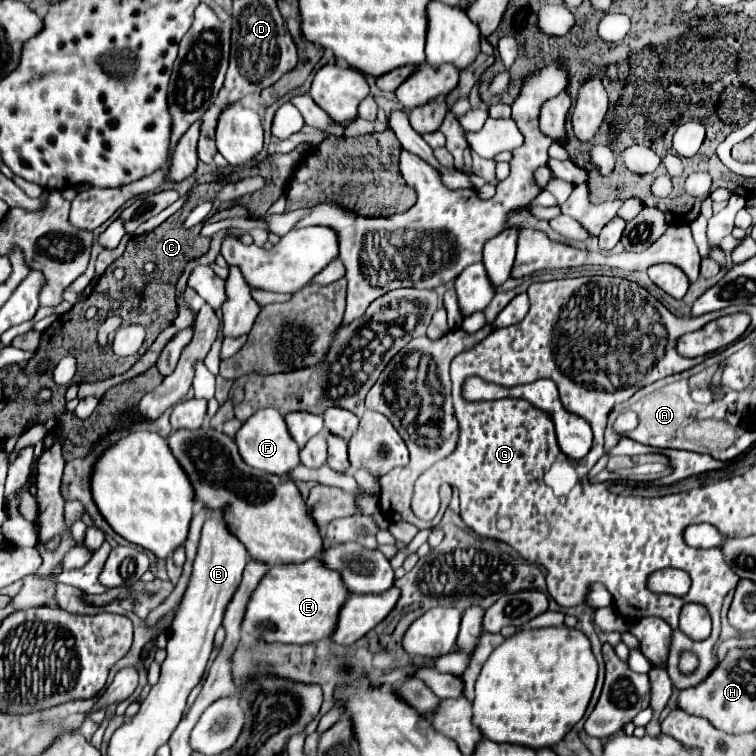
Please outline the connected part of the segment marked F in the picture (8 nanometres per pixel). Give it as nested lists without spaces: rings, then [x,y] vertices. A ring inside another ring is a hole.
[[[263,408],[263,410],[255,412],[239,428],[239,432],[235,434],[235,442],[239,446],[241,458],[257,470],[265,470],[265,472],[277,474],[277,476],[287,476],[295,466],[299,466],[299,446],[289,436],[283,416],[275,408]]]

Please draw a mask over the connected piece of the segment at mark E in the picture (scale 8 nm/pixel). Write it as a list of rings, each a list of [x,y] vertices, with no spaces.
[[[317,558],[301,564],[275,564],[261,578],[253,590],[243,616],[241,630],[263,642],[281,644],[309,644],[329,638],[337,624],[339,610],[349,592],[341,582],[341,576],[325,568]]]

